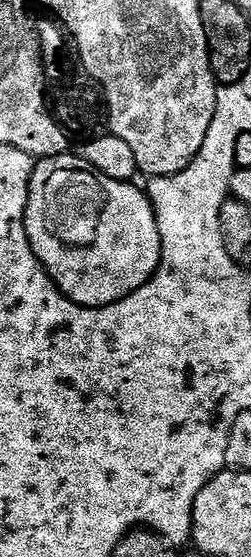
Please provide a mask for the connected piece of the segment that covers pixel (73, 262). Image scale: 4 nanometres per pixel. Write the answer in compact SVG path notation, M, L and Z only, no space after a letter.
M63 154L61 156L47 156L39 159L34 166L30 193L28 194L28 206L26 207L26 233L30 239L32 250L40 261L51 280L58 285L62 293L77 304L83 304L86 308L103 308L109 304L115 304L118 300L131 296L140 286L144 286L156 274L156 270L162 264L162 243L160 242L160 226L156 222L154 208L150 205L150 197L145 191L137 188L137 183L128 180L108 178L108 174L100 174L88 162L84 162L77 154Z

